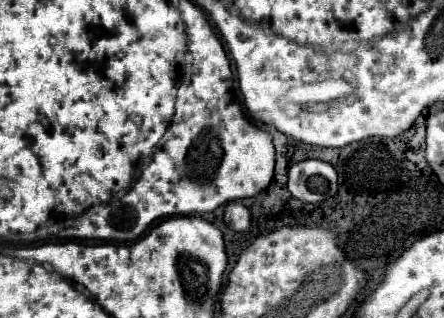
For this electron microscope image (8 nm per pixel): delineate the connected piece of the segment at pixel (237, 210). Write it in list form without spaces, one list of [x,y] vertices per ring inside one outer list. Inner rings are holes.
[[[232,201],[224,207],[224,221],[234,231],[246,231],[250,227],[250,211],[242,203]]]

